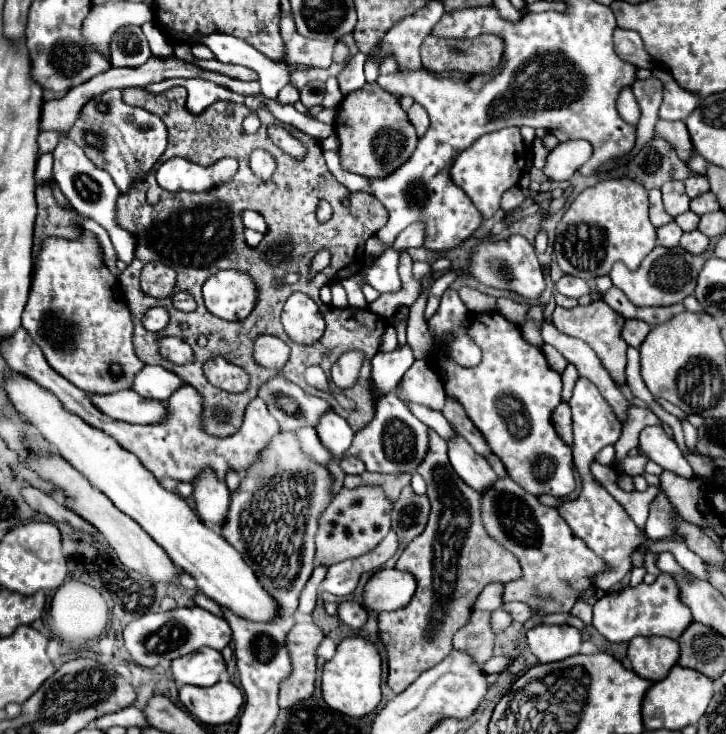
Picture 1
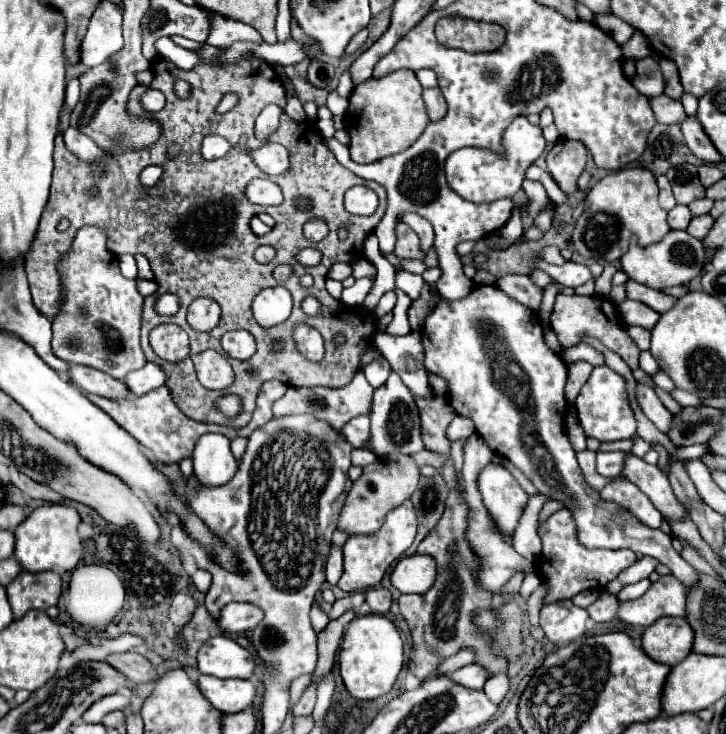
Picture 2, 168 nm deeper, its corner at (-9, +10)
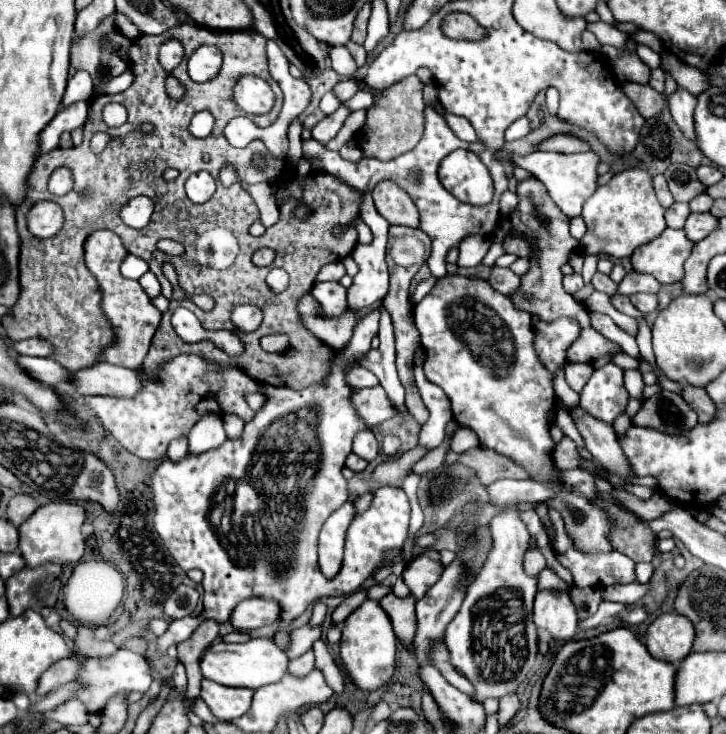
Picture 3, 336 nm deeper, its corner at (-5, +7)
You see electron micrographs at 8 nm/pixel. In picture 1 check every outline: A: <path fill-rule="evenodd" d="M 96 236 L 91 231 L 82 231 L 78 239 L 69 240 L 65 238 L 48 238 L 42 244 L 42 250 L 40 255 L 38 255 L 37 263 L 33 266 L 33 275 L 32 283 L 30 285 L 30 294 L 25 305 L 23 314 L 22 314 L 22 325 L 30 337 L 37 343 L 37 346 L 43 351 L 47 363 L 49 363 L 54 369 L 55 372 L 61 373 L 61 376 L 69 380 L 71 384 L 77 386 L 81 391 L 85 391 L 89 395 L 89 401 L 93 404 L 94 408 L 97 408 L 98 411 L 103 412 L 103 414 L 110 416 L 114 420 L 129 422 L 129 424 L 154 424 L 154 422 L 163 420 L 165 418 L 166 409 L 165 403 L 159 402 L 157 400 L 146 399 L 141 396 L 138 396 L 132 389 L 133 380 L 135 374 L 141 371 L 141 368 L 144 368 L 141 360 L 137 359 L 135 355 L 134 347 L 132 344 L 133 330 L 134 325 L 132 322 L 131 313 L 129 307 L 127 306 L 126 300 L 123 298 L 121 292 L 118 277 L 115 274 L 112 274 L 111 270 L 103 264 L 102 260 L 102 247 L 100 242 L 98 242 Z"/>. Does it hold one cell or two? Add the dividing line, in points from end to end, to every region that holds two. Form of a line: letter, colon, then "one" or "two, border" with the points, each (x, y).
A: two, border (131, 389), (119, 389), (103, 394), (99, 392), (88, 393)

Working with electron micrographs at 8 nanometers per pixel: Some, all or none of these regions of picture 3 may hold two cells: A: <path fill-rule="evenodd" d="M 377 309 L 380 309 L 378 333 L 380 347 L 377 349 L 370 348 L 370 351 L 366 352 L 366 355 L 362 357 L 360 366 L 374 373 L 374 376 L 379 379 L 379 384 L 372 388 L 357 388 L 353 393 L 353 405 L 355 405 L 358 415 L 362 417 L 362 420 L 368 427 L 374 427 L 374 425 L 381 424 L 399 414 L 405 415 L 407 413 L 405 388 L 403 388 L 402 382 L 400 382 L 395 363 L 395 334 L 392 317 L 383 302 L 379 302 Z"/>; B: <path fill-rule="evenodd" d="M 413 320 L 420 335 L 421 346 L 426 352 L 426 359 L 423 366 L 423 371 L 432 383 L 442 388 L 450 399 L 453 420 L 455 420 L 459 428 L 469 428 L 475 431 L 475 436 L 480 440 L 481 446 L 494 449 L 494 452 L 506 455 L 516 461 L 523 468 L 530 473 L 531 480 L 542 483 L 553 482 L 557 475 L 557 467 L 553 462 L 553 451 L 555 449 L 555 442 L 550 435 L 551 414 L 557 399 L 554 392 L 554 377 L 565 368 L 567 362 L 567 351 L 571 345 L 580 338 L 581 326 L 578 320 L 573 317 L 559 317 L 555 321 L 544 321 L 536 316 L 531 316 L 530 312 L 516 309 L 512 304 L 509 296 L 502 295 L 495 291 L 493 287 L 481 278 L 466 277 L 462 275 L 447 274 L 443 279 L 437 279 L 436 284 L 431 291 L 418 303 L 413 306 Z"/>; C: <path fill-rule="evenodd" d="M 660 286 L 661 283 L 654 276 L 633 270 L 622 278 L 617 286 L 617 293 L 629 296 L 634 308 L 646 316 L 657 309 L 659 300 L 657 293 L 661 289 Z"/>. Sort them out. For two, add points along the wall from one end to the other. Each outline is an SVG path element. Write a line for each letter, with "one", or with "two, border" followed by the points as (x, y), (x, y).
A: two, border (379, 383), (385, 390), (389, 401), (399, 413)
B: two, border (533, 316), (531, 327), (534, 335), (533, 347), (535, 354), (539, 362), (553, 377)
C: two, border (656, 294), (651, 292), (634, 292), (629, 296)

